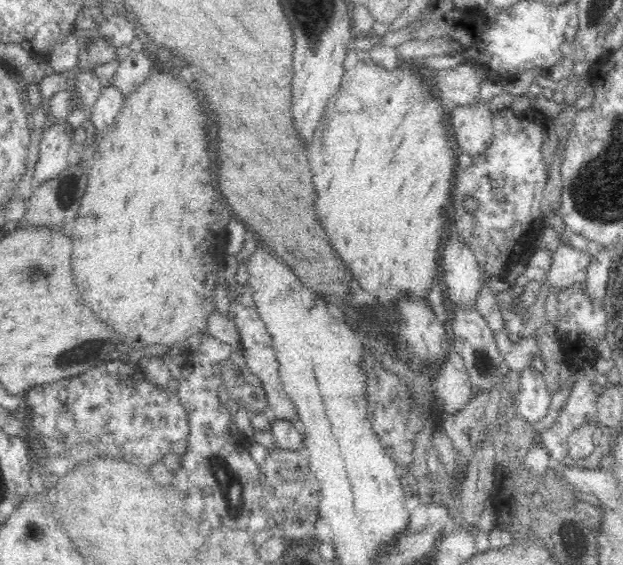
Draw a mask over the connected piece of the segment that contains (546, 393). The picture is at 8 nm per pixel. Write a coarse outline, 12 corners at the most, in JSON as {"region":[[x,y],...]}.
{"region":[[524,368],[515,413],[540,424],[552,398],[543,373]]}

